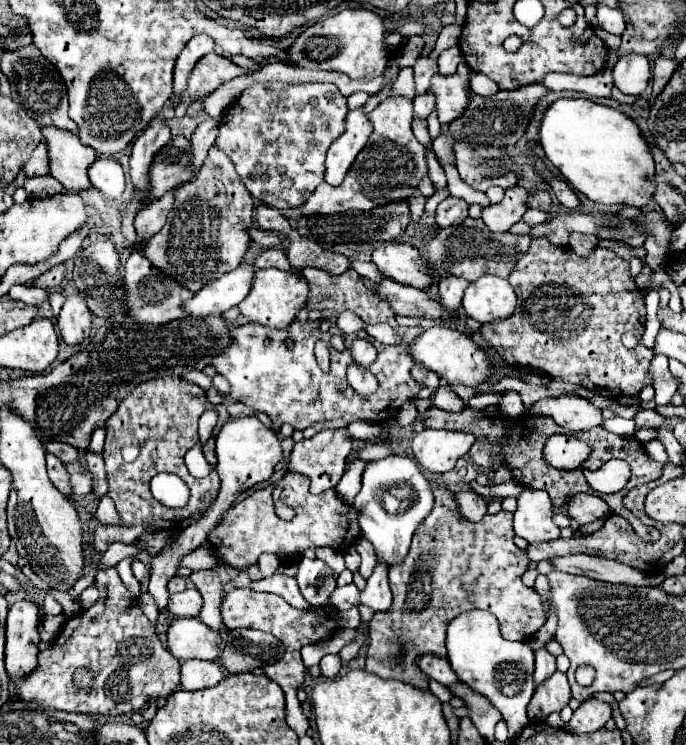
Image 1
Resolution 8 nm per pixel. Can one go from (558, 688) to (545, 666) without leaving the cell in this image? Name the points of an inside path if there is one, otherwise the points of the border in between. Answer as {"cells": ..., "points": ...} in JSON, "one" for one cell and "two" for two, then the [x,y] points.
{"cells":"two","points":[[535,685],[545,682],[546,678],[550,678],[550,676],[552,676],[552,674],[555,674],[557,671]]}

